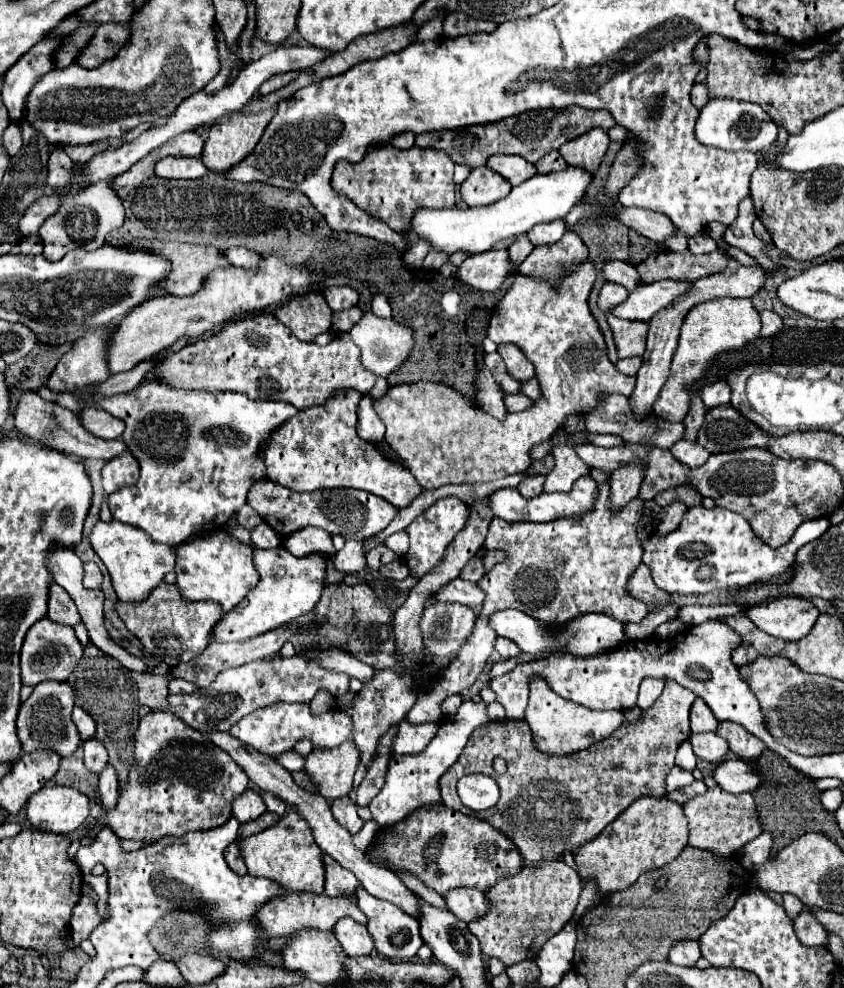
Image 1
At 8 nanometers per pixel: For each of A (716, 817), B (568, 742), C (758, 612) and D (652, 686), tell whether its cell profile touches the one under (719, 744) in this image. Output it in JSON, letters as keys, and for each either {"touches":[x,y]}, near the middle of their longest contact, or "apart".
{"A":"apart","B":"apart","C":"apart","D":"apart"}

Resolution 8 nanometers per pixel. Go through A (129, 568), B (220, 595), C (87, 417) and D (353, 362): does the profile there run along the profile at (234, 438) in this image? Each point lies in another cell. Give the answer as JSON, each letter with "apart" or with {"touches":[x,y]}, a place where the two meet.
{"A":{"touches":[144,532]},"B":{"touches":[197,534]},"C":{"touches":[111,415]},"D":{"touches":[225,391]}}

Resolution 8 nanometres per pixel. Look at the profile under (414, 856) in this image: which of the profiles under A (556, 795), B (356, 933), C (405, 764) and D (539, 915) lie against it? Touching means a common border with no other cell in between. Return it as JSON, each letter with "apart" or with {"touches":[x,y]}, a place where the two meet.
{"A":{"touches":[491,825]},"B":"apart","C":{"touches":[411,813]},"D":{"touches":[503,878]}}

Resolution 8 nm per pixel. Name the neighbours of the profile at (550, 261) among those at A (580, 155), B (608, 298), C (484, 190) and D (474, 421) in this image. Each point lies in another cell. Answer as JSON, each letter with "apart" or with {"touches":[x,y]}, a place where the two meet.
{"A":"apart","B":"apart","C":"apart","D":{"touches":[547,279]}}

